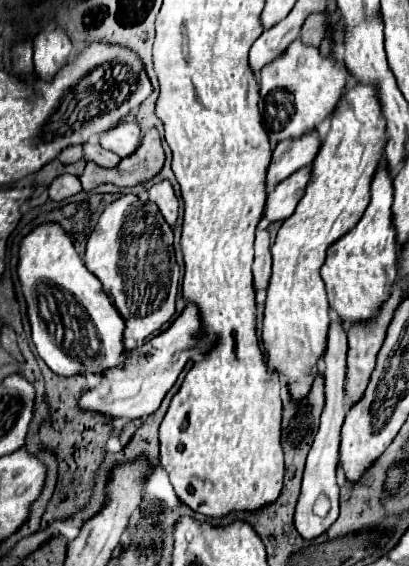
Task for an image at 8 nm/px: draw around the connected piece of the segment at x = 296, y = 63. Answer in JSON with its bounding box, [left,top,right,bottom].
[260,39,350,141]

